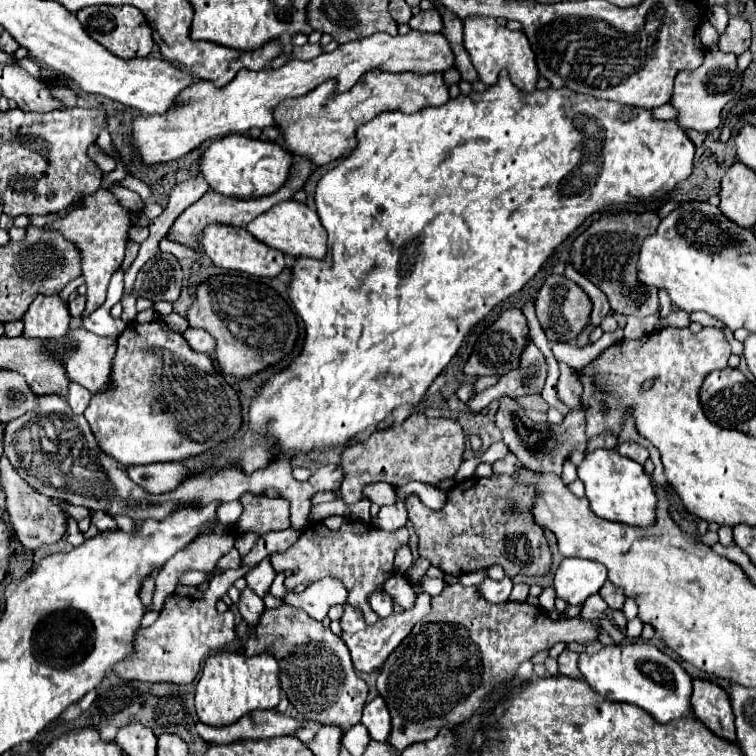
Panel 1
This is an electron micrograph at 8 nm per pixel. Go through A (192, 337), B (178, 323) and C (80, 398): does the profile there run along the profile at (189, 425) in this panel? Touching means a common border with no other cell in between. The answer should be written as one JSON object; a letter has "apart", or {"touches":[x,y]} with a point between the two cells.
{"A":{"touches":[192,348]},"B":{"touches":[168,326]},"C":{"touches":[87,405]}}

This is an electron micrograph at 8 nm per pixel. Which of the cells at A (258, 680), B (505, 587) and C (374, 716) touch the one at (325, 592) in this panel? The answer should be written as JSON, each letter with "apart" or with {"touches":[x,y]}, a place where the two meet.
{"A":"apart","B":"apart","C":"apart"}

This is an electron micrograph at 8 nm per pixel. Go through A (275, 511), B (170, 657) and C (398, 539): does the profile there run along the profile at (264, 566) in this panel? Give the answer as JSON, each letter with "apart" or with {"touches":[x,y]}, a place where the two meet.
{"A":"apart","B":{"touches":[256,564]},"C":{"touches":[272,565]}}

